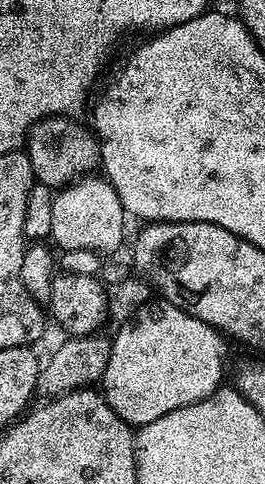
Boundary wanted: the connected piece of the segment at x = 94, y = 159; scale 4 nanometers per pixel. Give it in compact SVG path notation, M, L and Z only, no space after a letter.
M49 115L38 121L28 131L24 150L30 156L39 185L58 190L70 179L91 175L100 166L100 143L95 135L77 119L65 115Z

